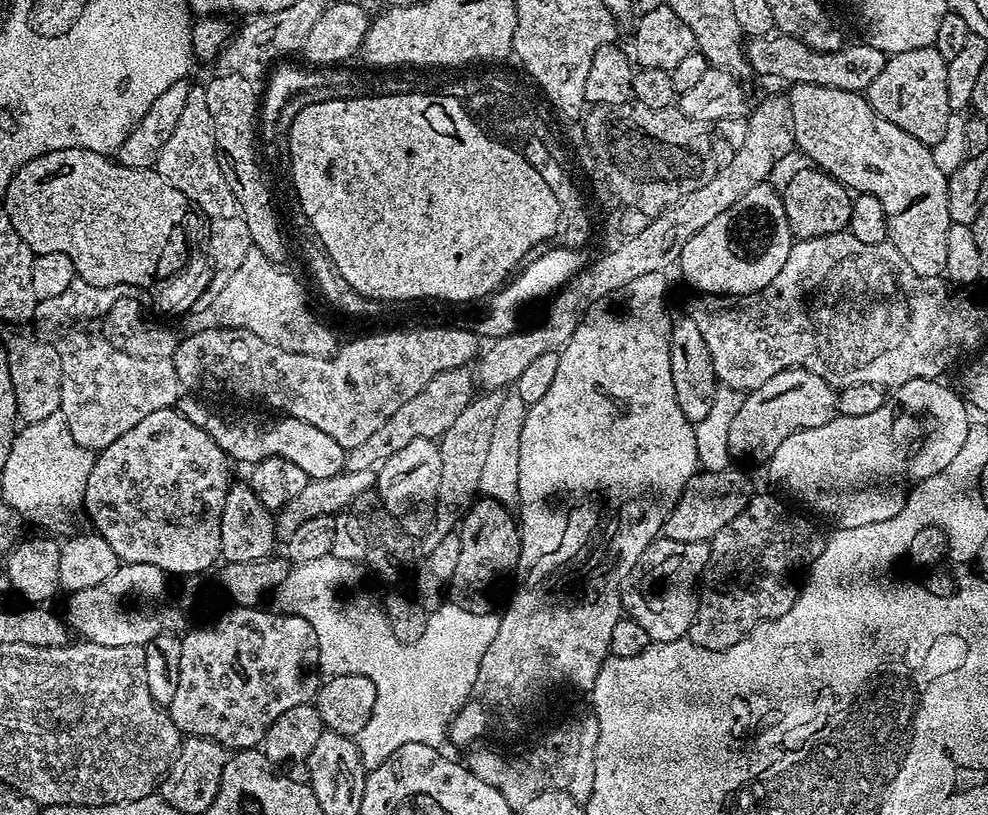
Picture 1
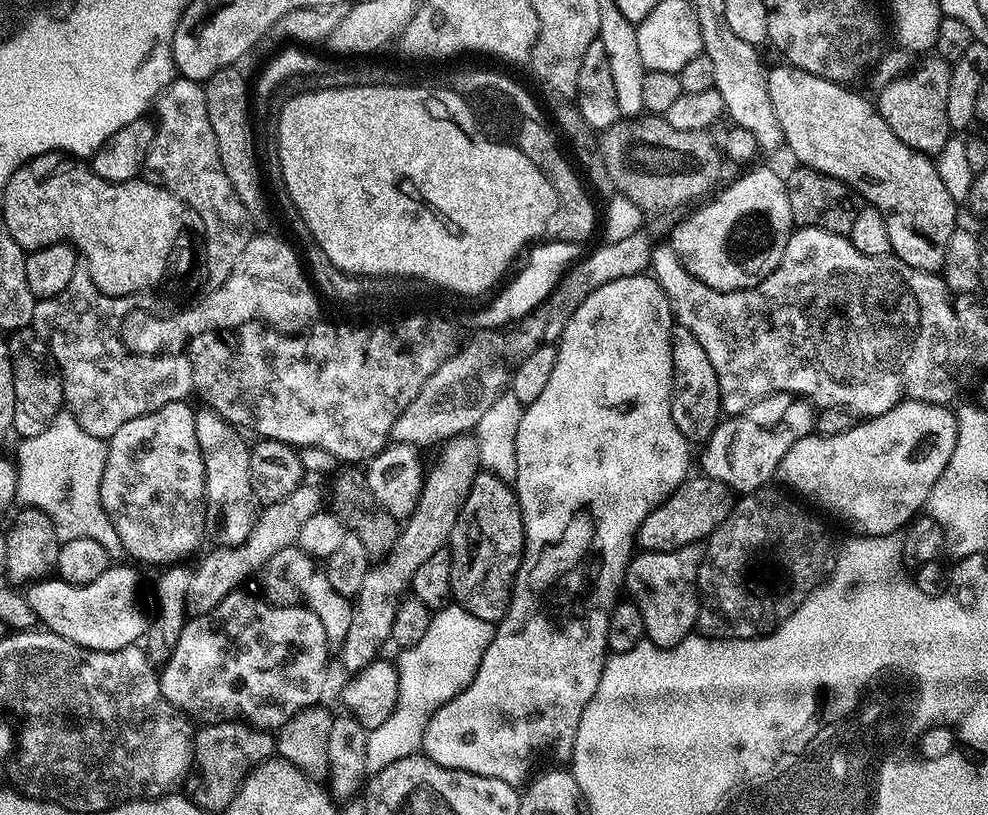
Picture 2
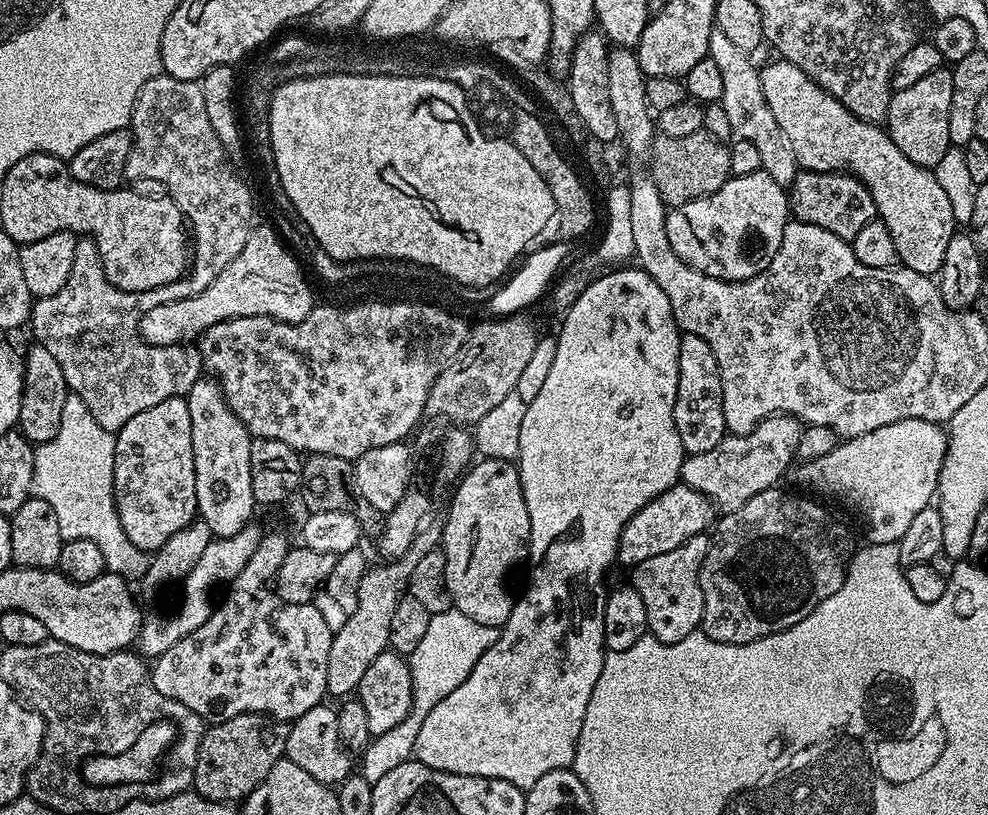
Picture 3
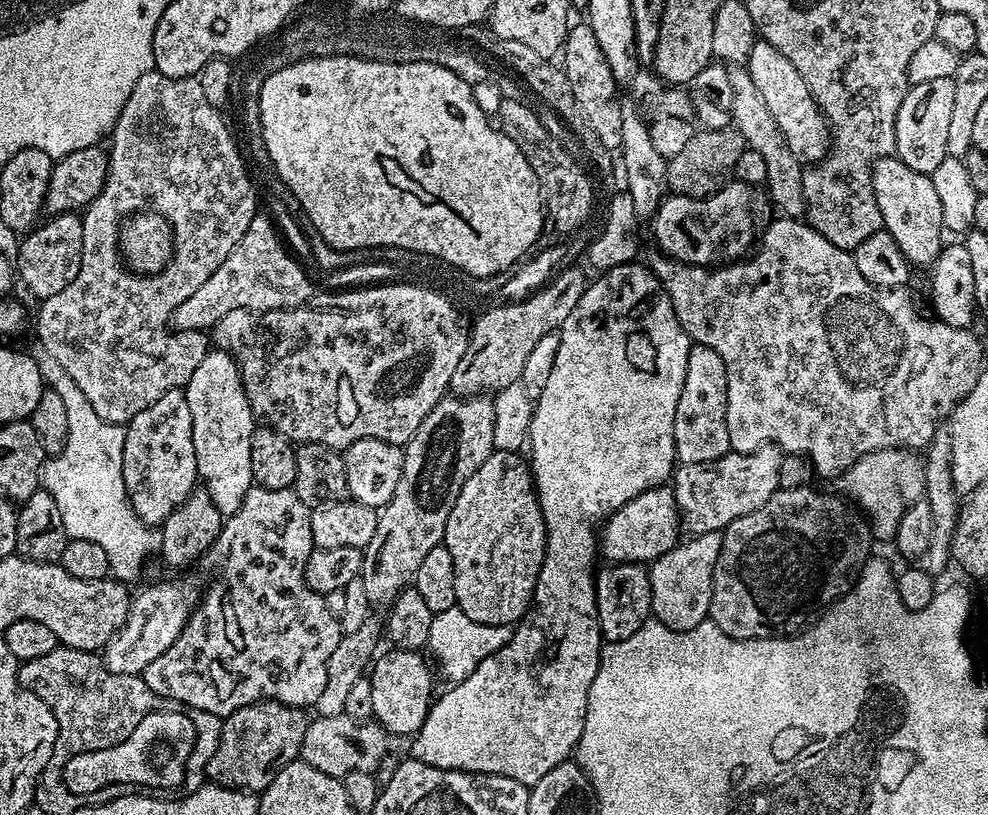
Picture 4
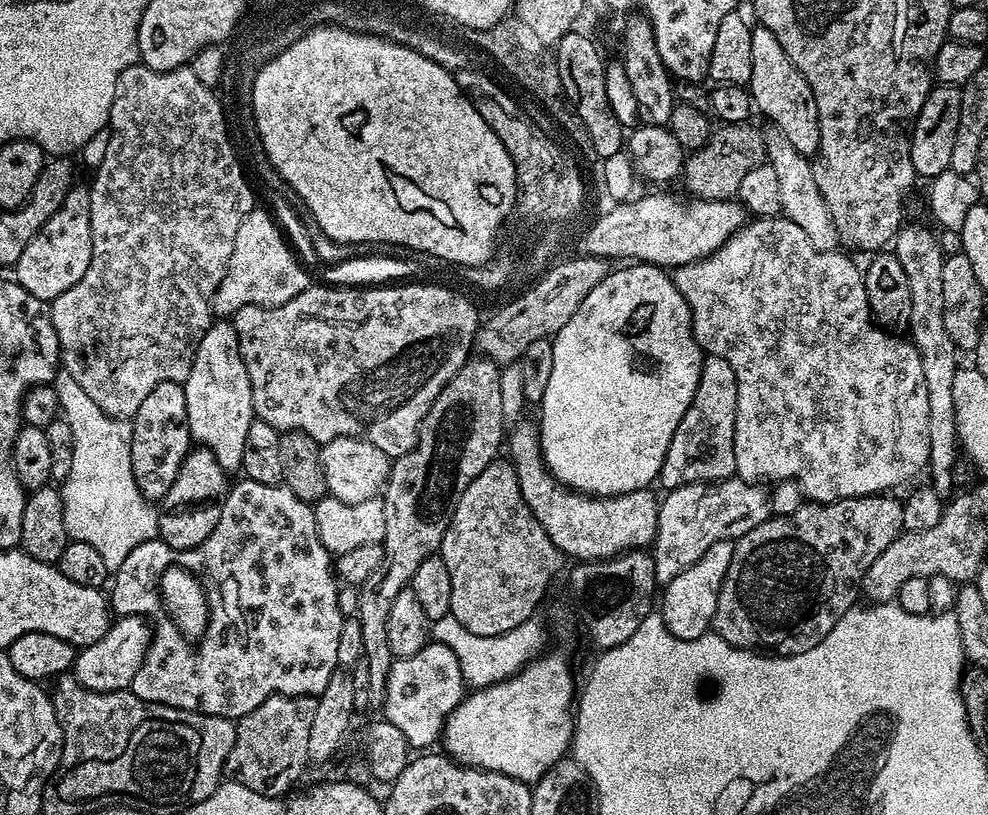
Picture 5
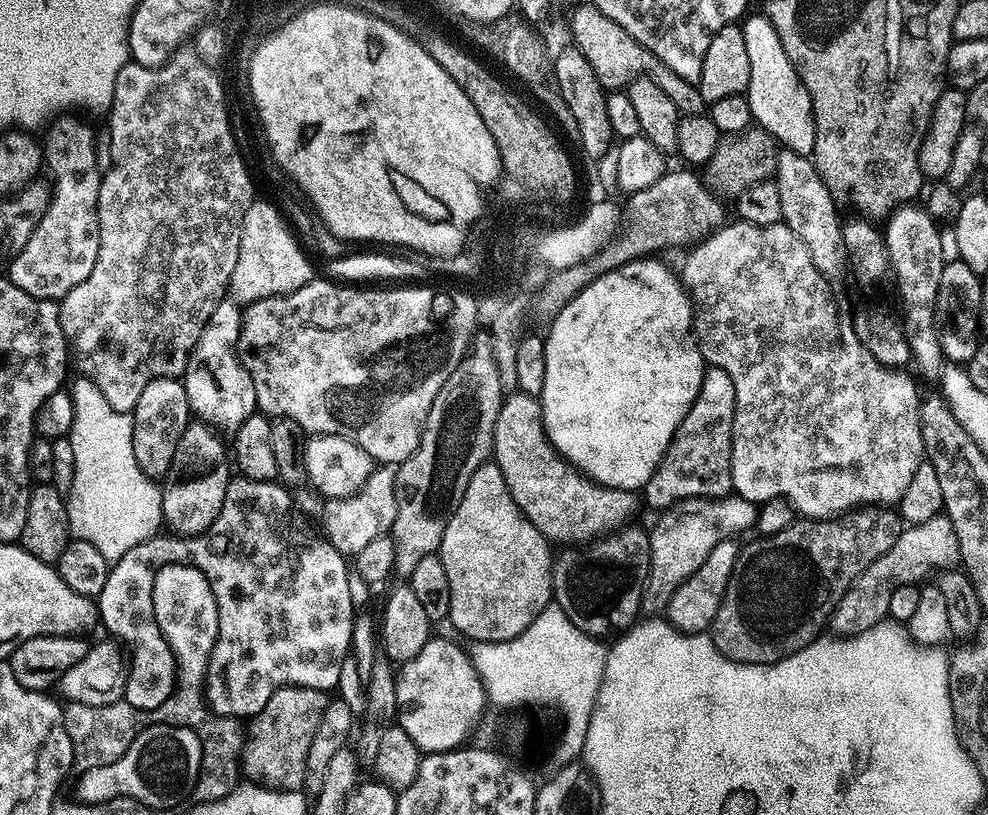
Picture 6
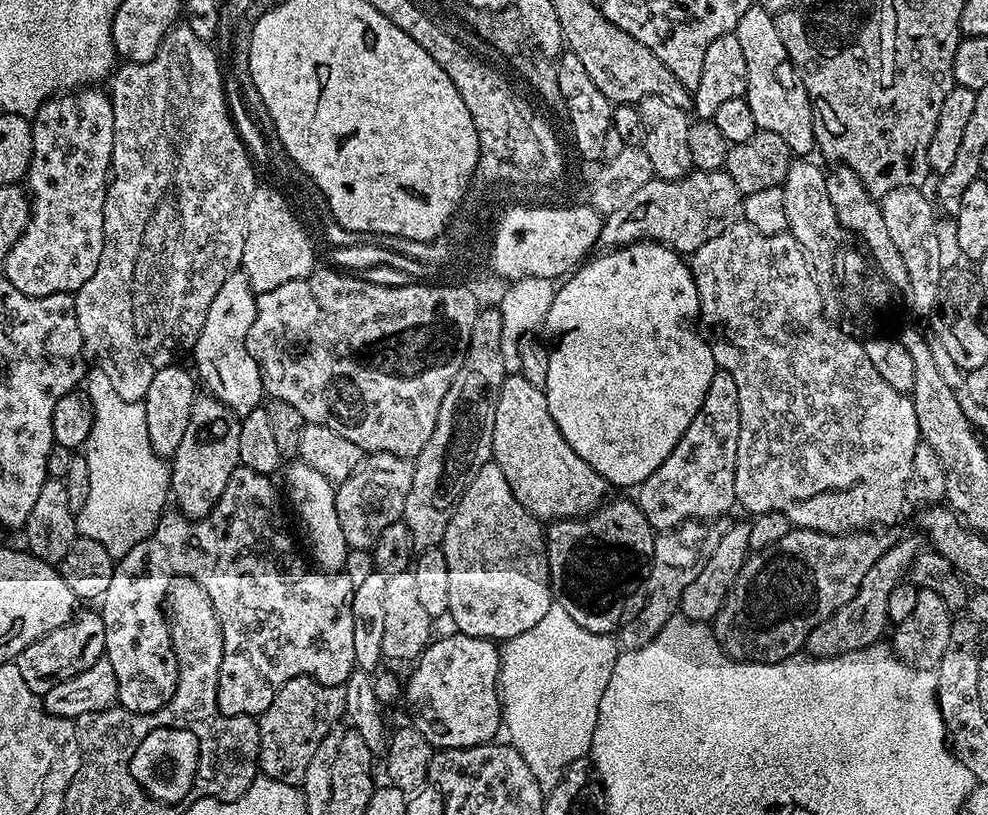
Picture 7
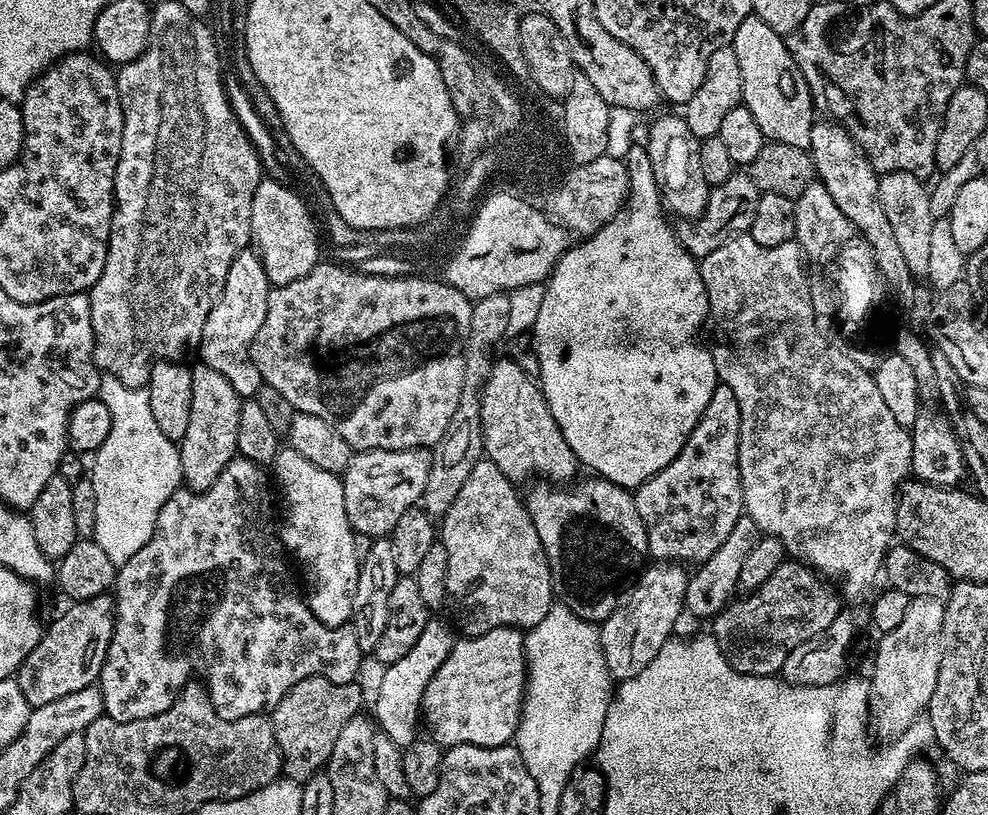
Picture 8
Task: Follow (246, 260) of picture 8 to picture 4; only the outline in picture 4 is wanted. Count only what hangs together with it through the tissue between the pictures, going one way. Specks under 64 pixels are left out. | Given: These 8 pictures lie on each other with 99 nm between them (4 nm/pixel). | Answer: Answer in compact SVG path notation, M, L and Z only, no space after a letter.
M210 350L198 370L190 374L190 382L183 389L190 406L190 418L194 426L194 458L196 475L203 491L210 494L221 517L232 516L254 487L250 470L250 438L258 427L250 404L240 382L240 368L229 352Z

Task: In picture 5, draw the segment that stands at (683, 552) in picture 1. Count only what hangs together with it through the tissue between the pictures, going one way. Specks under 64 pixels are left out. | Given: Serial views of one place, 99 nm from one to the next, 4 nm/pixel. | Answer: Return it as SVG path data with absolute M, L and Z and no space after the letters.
M733 541L714 542L714 546L710 546L710 550L706 550L706 554L698 558L698 562L694 562L694 566L682 570L669 584L663 585L658 600L658 615L664 619L664 625L670 630L670 634L674 634L674 638L693 640L709 635L714 610L718 606L720 587L726 578L726 570L730 570L733 554Z

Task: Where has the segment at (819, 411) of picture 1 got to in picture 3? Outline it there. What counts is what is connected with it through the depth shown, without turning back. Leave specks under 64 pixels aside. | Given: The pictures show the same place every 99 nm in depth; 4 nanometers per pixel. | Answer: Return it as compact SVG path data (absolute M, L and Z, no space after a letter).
M767 416L745 436L728 434L722 442L718 442L718 446L714 446L714 450L685 455L684 465L680 468L680 480L708 497L721 513L738 510L738 506L746 506L754 494L781 483L780 475L788 467L793 467L792 455L800 444L800 428L801 421L794 416Z

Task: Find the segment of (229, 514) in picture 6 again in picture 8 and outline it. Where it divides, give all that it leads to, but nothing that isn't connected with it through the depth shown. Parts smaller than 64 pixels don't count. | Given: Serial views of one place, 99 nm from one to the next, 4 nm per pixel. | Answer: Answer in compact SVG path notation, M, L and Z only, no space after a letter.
M237 454L232 461L226 466L226 470L222 470L222 474L218 474L218 479L214 481L214 486L210 486L205 492L194 492L191 488L187 486L181 486L177 488L174 494L170 494L170 498L162 506L162 510L158 510L158 522L154 526L154 534L150 538L150 542L146 542L146 546L142 546L142 550L138 550L138 554L134 554L134 558L130 558L130 562L119 565L118 571L116 573L116 582L114 585L114 599L116 602L116 621L114 622L114 634L112 635L112 641L110 642L110 650L106 654L106 662L102 666L100 671L100 678L98 681L98 687L102 690L102 702L104 703L104 715L109 716L114 722L121 724L122 722L138 722L142 718L154 718L158 714L162 714L166 710L170 710L170 706L174 706L174 702L180 697L180 691L188 683L190 683L190 677L188 676L192 672L192 660L188 657L188 648L184 643L187 640L192 640L196 636L196 627L199 626L203 620L209 620L212 624L224 624L224 632L228 637L225 638L221 644L216 644L212 648L212 665L208 668L208 680L206 679L206 691L210 699L212 700L213 706L216 707L216 712L222 718L227 720L237 720L238 718L246 718L247 716L259 716L261 714L267 713L269 710L275 708L278 701L281 700L286 693L291 690L294 685L298 682L302 682L306 678L311 676L324 676L330 682L338 682L339 684L350 684L357 679L356 675L360 672L360 659L362 659L362 653L360 647L358 646L358 638L354 638L354 630L348 624L342 624L337 628L328 628L322 622L318 622L318 618L314 618L314 614L308 609L308 601L300 592L296 589L296 580L292 577L292 572L288 569L289 561L286 559L286 553L283 544L280 543L280 537L278 535L278 524L277 521L272 521L272 496L274 500L274 492L270 487L270 476L267 471L261 465L250 462L245 456Z

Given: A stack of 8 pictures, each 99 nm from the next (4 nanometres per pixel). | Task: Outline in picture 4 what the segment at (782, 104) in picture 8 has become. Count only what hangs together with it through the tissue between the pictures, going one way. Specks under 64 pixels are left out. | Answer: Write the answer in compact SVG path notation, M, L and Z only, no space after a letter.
M763 38L757 39L746 67L750 78L754 78L754 86L758 86L758 94L762 94L770 114L774 114L774 122L778 122L778 130L782 130L786 146L790 146L794 158L798 158L804 166L820 163L830 152L830 125L820 107L816 105L816 99L808 93L806 82L802 82L798 70L794 70L794 66L790 66L790 62L786 62L786 58L782 58L782 54L778 54L778 50L774 50L774 46L767 44Z

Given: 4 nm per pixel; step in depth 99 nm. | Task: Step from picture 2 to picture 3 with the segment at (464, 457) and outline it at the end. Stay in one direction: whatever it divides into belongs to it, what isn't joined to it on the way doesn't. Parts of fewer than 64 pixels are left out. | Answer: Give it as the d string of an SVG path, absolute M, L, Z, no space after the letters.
M431 524L421 527L414 542L395 562L384 562L381 568L369 567L364 573L362 586L358 588L357 609L354 610L354 614L348 616L348 620L340 630L332 633L330 658L326 658L326 686L329 697L351 697L362 682L362 674L366 674L370 662L374 662L374 658L378 658L378 654L382 654L388 648L390 622L394 618L398 602L406 595L408 579L414 566L418 566L420 559L425 554L430 554L430 550L434 550L441 543L441 525Z

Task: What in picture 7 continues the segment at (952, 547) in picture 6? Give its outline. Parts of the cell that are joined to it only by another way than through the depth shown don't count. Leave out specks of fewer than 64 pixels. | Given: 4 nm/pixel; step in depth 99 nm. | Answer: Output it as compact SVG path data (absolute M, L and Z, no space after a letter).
M899 540L893 543L892 547L870 566L866 578L862 578L862 586L858 586L858 594L846 602L833 616L826 618L814 630L810 630L806 652L812 658L827 658L829 656L841 656L854 650L873 647L880 636L883 628L889 627L888 615L886 614L886 598L890 598L890 590L898 586L906 576L912 560L916 553L921 551L922 544L916 540Z

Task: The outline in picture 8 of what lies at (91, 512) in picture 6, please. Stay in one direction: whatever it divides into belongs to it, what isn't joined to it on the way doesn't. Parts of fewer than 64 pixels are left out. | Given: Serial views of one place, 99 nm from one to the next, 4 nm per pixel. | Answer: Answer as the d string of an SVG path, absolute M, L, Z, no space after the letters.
M101 375L98 399L110 410L110 434L94 453L90 479L97 499L94 539L116 565L130 562L154 534L158 510L181 487L180 450L162 434L150 410L147 387L131 388L118 378Z

